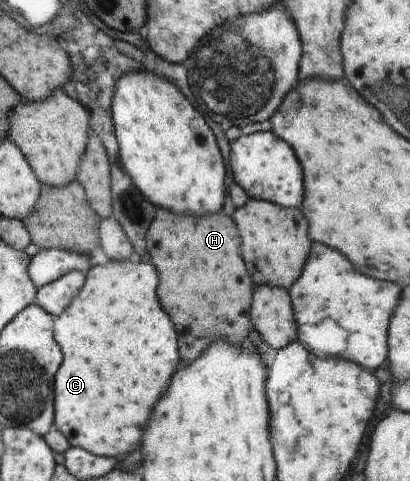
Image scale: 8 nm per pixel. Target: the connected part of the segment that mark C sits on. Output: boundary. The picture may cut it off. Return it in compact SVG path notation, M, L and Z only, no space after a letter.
M110 259L105 264L91 266L86 276L87 282L83 283L71 306L56 318L55 333L57 344L61 344L63 364L55 374L54 426L71 446L116 458L141 444L141 430L151 416L149 412L167 392L177 372L177 332L155 298L159 278L151 264Z

